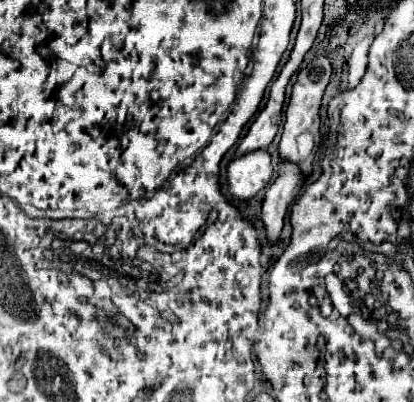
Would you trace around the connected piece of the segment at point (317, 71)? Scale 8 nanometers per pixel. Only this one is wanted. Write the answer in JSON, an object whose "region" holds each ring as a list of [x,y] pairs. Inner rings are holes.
{"region":[[[325,55],[315,57],[305,69],[301,69],[297,75],[297,81],[293,85],[287,111],[285,111],[285,127],[283,127],[283,135],[281,135],[281,143],[279,143],[279,155],[281,155],[281,159],[289,159],[289,161],[297,163],[307,173],[311,173],[311,163],[321,145],[319,107],[321,107],[321,97],[329,83],[331,71],[333,69],[331,69],[329,57],[325,57]]]}

